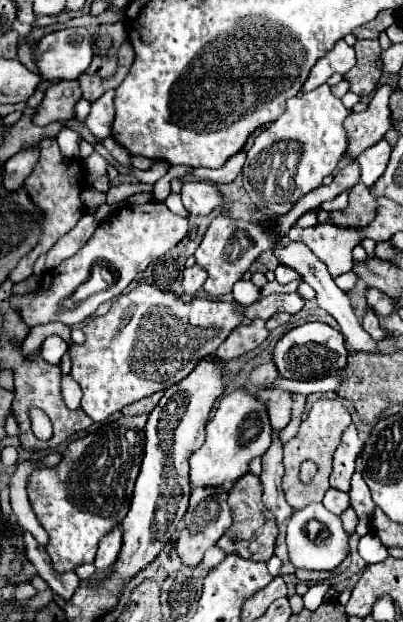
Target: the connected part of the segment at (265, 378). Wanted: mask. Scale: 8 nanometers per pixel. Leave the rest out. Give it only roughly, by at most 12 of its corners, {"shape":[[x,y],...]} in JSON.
{"shape":[[273,362],[259,364],[251,372],[255,386],[269,386],[279,378]]}

